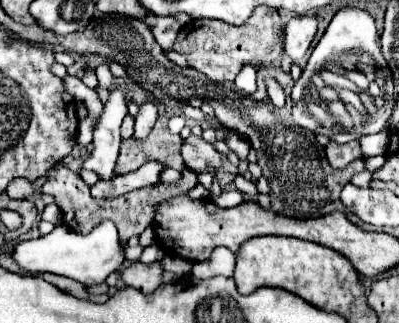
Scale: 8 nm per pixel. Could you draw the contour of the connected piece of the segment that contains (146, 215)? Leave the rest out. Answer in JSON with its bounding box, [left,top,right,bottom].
[41,164,197,242]

